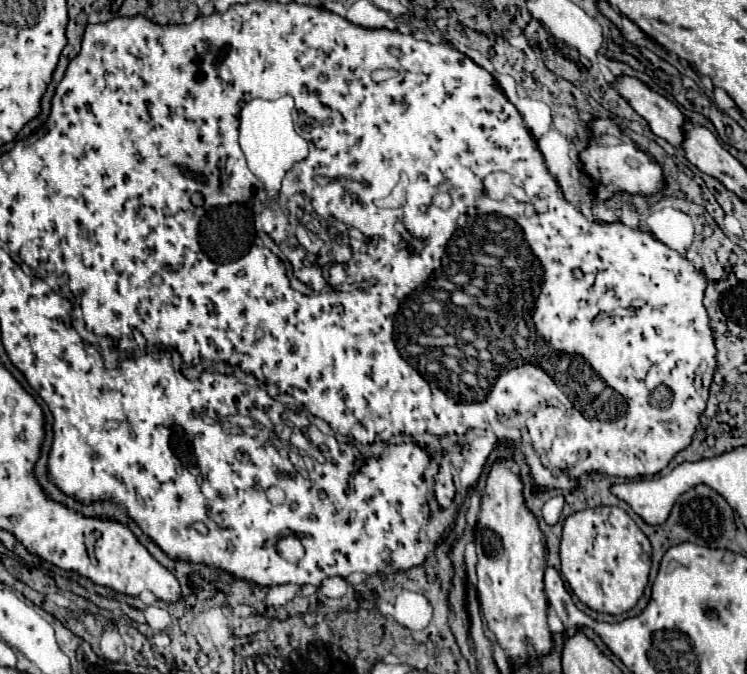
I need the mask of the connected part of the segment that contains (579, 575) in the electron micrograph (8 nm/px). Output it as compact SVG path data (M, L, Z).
M597 506L571 514L561 536L561 574L575 596L595 612L623 614L643 596L651 568L651 544L631 516L617 506Z

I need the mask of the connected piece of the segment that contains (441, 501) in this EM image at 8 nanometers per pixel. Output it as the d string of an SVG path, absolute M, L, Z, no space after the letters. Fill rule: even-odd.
M444 453L444 462L441 464L439 472L433 478L433 485L436 492L436 501L442 508L448 508L452 504L455 496L455 484L449 457Z

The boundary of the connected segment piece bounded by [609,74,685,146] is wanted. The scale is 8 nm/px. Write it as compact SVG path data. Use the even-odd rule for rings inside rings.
M617 76L613 84L609 84L613 90L619 92L621 98L627 100L627 104L643 118L647 120L651 132L669 144L677 146L681 142L681 110L669 102L665 96L651 90L647 84L643 84L637 78L631 76Z

